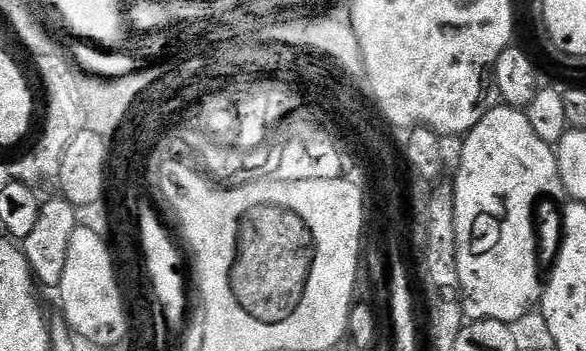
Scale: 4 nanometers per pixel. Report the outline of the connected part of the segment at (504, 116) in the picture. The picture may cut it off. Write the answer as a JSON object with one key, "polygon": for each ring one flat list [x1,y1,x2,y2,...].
{"polygon":[[501,104,465,135,458,175,454,178,455,262,461,286,461,305,470,322,515,324,540,298,540,276,534,270,534,244,531,242,530,205,539,195,566,194,557,167,555,147,544,144,530,123,529,113]]}

